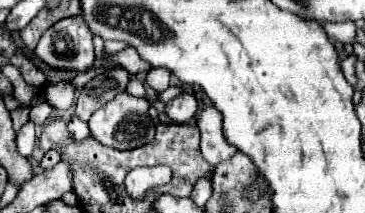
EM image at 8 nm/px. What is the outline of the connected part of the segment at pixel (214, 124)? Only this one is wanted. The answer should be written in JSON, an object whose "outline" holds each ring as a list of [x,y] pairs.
{"outline":[[[213,105],[205,107],[197,117],[197,127],[201,131],[201,153],[205,161],[213,165],[229,159],[237,151],[233,145],[225,141],[221,131],[221,121],[223,121],[223,115]]]}

